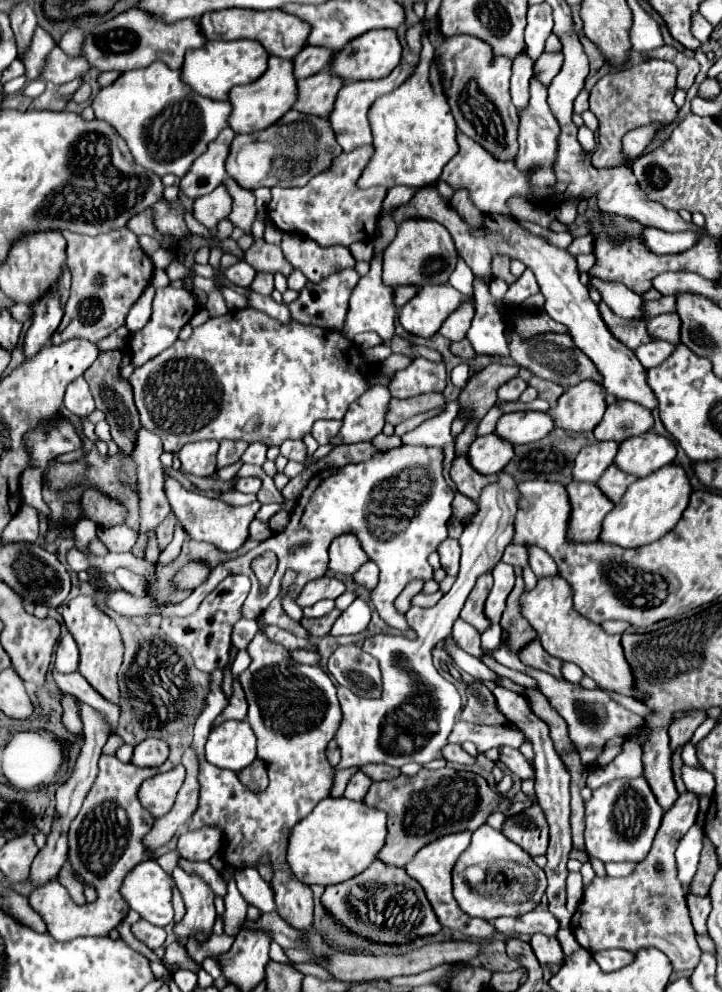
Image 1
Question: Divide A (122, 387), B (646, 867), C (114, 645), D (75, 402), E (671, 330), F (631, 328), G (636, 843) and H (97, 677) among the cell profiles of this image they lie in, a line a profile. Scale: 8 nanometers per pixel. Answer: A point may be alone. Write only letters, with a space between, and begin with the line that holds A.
A
B
C H
D
E
F
G

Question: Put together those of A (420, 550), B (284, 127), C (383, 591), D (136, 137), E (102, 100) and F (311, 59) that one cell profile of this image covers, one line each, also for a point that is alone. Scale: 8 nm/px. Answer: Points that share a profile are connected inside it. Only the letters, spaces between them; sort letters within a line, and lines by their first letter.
A C
B
D E
F

